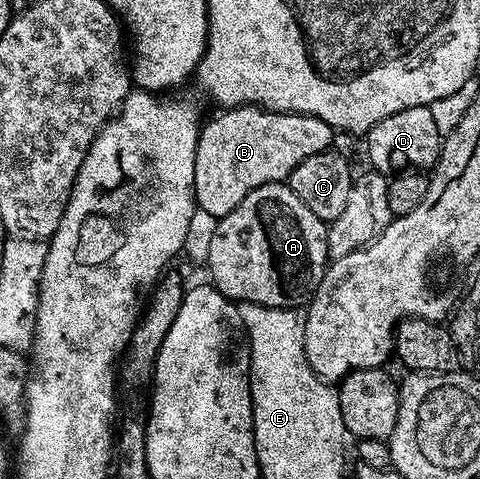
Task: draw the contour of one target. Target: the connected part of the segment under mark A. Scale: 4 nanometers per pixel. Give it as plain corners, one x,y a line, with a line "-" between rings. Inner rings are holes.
287,182
271,183
270,185
262,185
258,189
254,189
248,194
242,202
223,219
217,222
214,229
214,238
210,240
210,257
206,264
207,270
212,270
211,282
217,291
222,292
226,298
241,303
257,303
263,307
294,307
297,309
307,308
311,303
314,293
318,289
318,285
324,276
324,269
328,266
330,260
328,258
328,228
324,222
318,217
314,217
314,213
310,213
310,209
306,209
306,205
302,205
302,201
298,201
298,197
294,197
294,193
289,189

